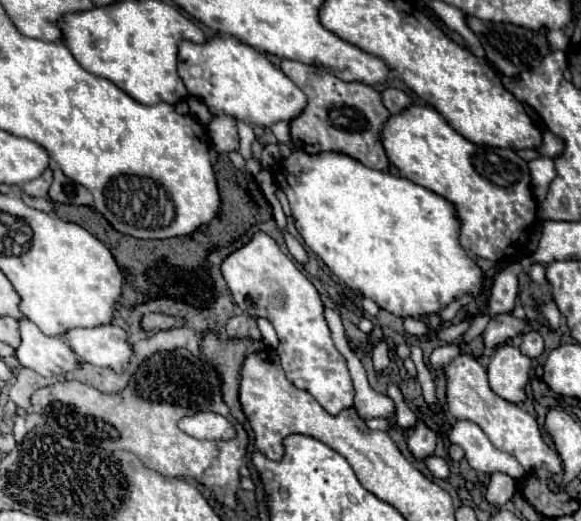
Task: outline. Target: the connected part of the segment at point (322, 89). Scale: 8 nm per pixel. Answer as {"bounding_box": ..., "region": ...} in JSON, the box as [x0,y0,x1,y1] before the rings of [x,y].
{"bounding_box":[282,60,394,172],"region":[[[282,60],[282,72],[308,96],[306,110],[290,122],[292,144],[308,154],[340,152],[368,168],[394,172],[382,146],[382,128],[390,118],[390,112],[380,104],[380,92],[366,84],[342,82],[334,74],[294,60]]]}

